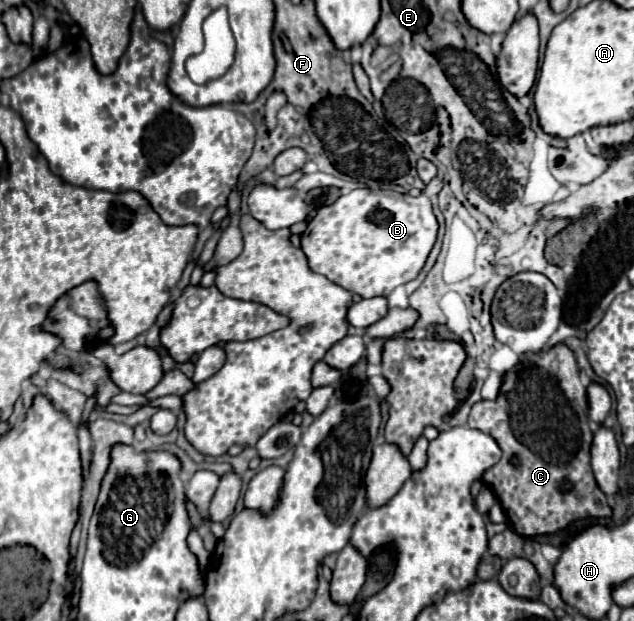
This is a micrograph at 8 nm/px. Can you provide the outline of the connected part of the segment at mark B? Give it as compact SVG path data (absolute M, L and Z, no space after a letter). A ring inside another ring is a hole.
M435 177L419 197L409 197L405 193L375 193L371 189L355 189L349 195L341 195L333 205L321 207L317 215L309 221L307 231L301 235L301 249L309 259L309 267L315 273L325 275L343 289L357 293L365 299L387 297L395 287L415 279L423 269L429 251L437 239L437 217L431 207L431 197L437 195L443 181Z

